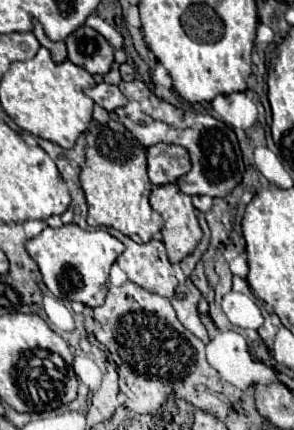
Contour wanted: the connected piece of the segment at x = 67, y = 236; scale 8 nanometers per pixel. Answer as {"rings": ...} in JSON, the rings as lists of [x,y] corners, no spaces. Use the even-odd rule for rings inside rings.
{"rings":[[[58,215],[49,217],[46,223],[46,229],[26,243],[26,251],[38,263],[46,287],[58,299],[80,301],[86,307],[102,305],[108,291],[108,271],[124,245],[104,229],[84,230],[74,223],[63,224]]]}

